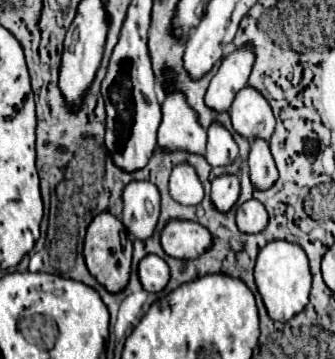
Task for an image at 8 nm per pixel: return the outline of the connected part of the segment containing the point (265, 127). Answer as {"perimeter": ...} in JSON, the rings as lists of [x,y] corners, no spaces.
{"perimeter":[[[245,87],[237,93],[231,105],[233,129],[249,141],[269,141],[275,129],[275,117],[269,103],[253,87]]]}

